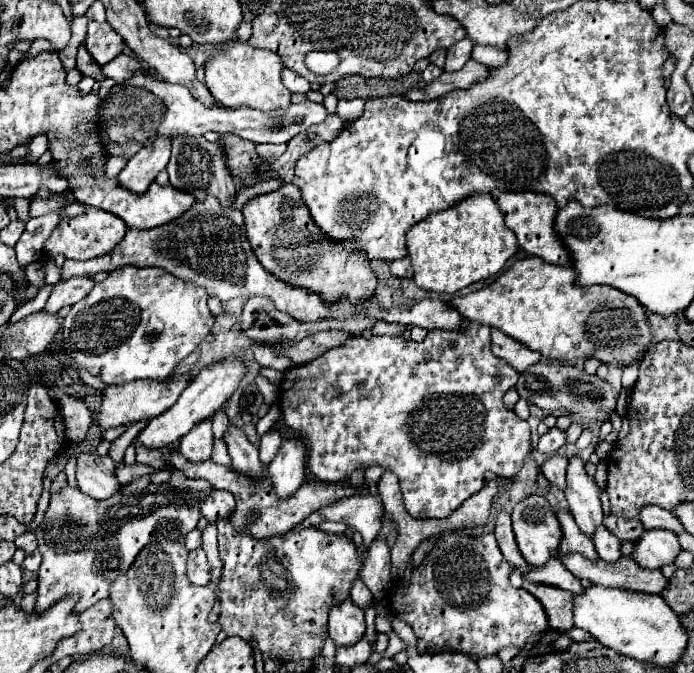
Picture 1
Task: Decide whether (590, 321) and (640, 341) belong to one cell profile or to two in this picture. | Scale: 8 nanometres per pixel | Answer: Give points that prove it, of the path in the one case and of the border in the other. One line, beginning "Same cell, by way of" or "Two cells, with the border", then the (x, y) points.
Same cell, by way of (617, 323)

